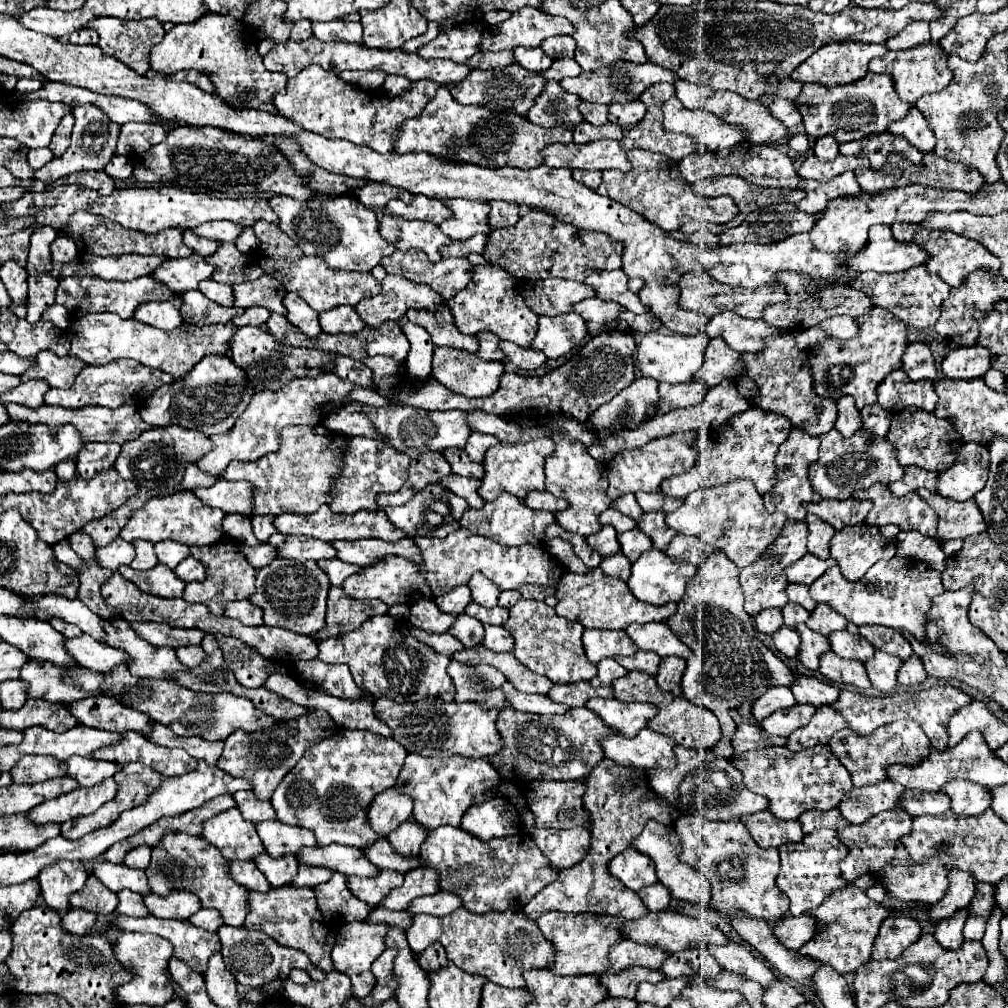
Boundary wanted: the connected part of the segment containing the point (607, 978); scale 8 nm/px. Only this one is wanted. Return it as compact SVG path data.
M642 967L624 969L622 973L608 973L600 977L602 985L608 987L610 997L628 997L628 999L634 999L636 989L642 981L658 983L662 979L664 979L662 973L658 973L656 969L642 969Z

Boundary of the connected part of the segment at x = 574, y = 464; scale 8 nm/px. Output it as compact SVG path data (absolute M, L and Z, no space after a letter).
M564 415L558 417L550 417L544 425L546 427L556 427L560 433L554 433L554 443L556 443L556 451L552 457L546 459L546 489L552 495L564 497L568 501L568 509L566 511L558 511L556 513L556 521L570 533L578 533L578 535L592 535L598 533L602 529L598 517L604 509L608 509L612 505L610 497L606 495L606 487L608 487L608 479L606 479L606 467L602 463L598 463L596 459L590 457L590 453L586 451L586 447L572 439L566 431L564 431Z

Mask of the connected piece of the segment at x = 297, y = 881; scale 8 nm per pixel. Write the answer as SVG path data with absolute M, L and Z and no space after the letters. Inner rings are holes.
M300 865L298 875L294 877L292 885L296 887L314 887L320 883L326 883L332 877L332 869L326 867L312 867L312 865Z

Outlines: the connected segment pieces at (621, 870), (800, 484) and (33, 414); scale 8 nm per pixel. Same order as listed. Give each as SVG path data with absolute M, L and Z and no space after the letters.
M632 847L618 853L608 863L608 871L610 871L610 875L620 879L632 891L638 891L646 885L654 885L658 881L652 859L644 853L638 853Z
M792 429L788 439L780 445L778 449L778 457L776 457L776 469L778 469L778 481L774 485L774 489L770 489L770 493L764 495L764 507L774 513L774 511L782 511L786 517L802 521L806 517L806 503L814 503L814 501L822 501L822 497L818 497L818 493L814 493L810 481L808 481L808 467L818 461L818 447L820 447L820 439L808 435L802 429Z
M6 405L8 417L10 421L26 421L30 425L42 423L42 425L50 425L52 429L56 429L58 425L74 425L78 429L78 433L82 433L82 441L84 443L92 443L92 441L104 441L104 443L126 443L136 439L142 431L150 429L150 425L146 425L140 419L140 413L134 405L122 405L118 409L106 409L106 407L86 407L86 409L64 409L64 407L50 407L50 405L42 405L38 409L30 409L30 407L22 407L22 405Z

